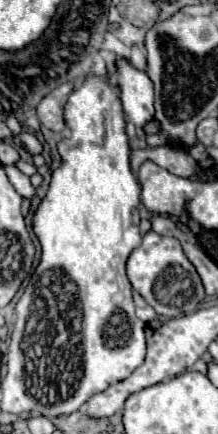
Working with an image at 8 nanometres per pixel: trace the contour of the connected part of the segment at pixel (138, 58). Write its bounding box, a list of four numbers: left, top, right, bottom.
[129,48,147,72]

